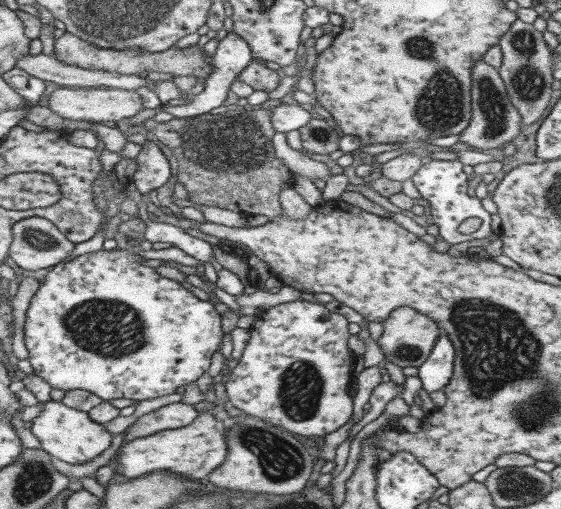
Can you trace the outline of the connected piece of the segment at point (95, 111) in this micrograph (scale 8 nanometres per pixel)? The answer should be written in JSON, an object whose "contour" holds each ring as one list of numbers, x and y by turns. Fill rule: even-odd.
{"contour":[[62,88,53,91,46,97,46,101,49,105,48,109,51,109,53,114,85,125,90,122,95,122,95,125,107,121,119,122,125,118,132,118,145,109,143,99,136,91,114,88]]}

